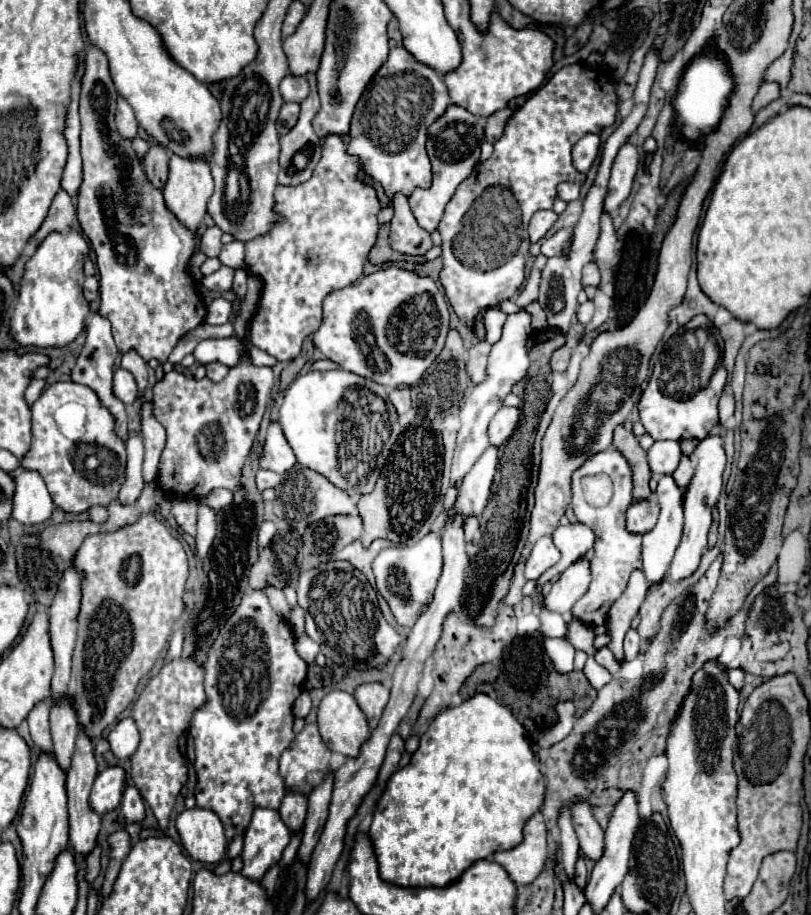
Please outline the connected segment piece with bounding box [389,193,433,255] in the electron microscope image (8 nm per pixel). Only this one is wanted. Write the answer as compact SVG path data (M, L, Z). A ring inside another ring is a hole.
M401 193L395 195L393 209L395 215L391 219L391 233L389 233L391 247L405 255L425 255L433 247L431 235L417 225L409 207L409 199Z

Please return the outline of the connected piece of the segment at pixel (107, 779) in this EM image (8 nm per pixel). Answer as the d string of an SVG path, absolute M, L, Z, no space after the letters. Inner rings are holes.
M107 767L105 771L101 771L89 795L91 809L99 815L113 811L121 803L123 787L125 787L125 771L121 767Z

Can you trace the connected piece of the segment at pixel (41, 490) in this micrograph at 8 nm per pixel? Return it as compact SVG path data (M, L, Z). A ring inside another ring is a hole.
M21 465L9 475L15 481L13 495L13 517L25 525L37 525L51 517L53 501L37 471L23 469Z

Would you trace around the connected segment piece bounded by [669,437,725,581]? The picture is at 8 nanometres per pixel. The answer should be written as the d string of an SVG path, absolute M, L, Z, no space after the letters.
M705 437L697 445L693 459L695 459L695 475L689 481L689 485L685 487L685 527L683 527L681 543L675 551L675 557L673 557L671 569L669 569L671 581L681 581L681 579L691 577L697 571L703 553L707 551L707 533L711 527L711 509L717 503L721 487L723 487L721 475L725 469L725 451L723 451L721 437Z

